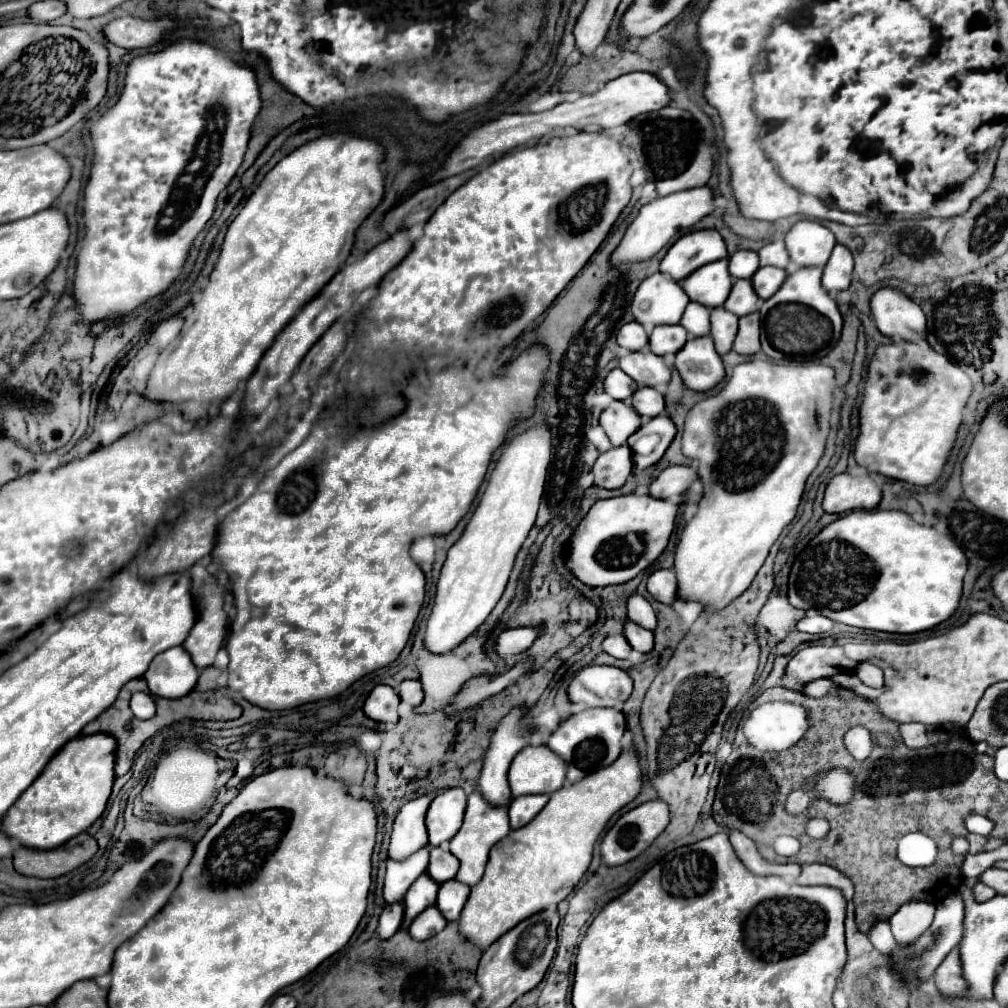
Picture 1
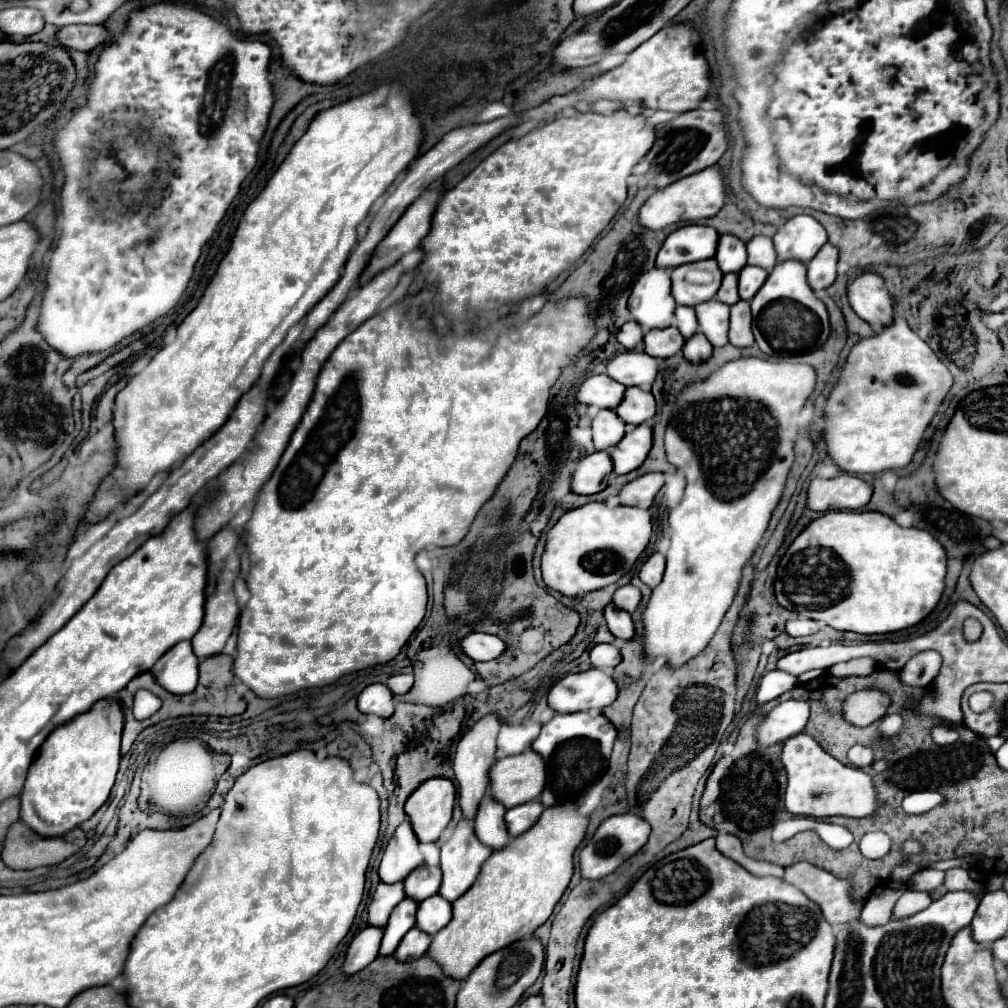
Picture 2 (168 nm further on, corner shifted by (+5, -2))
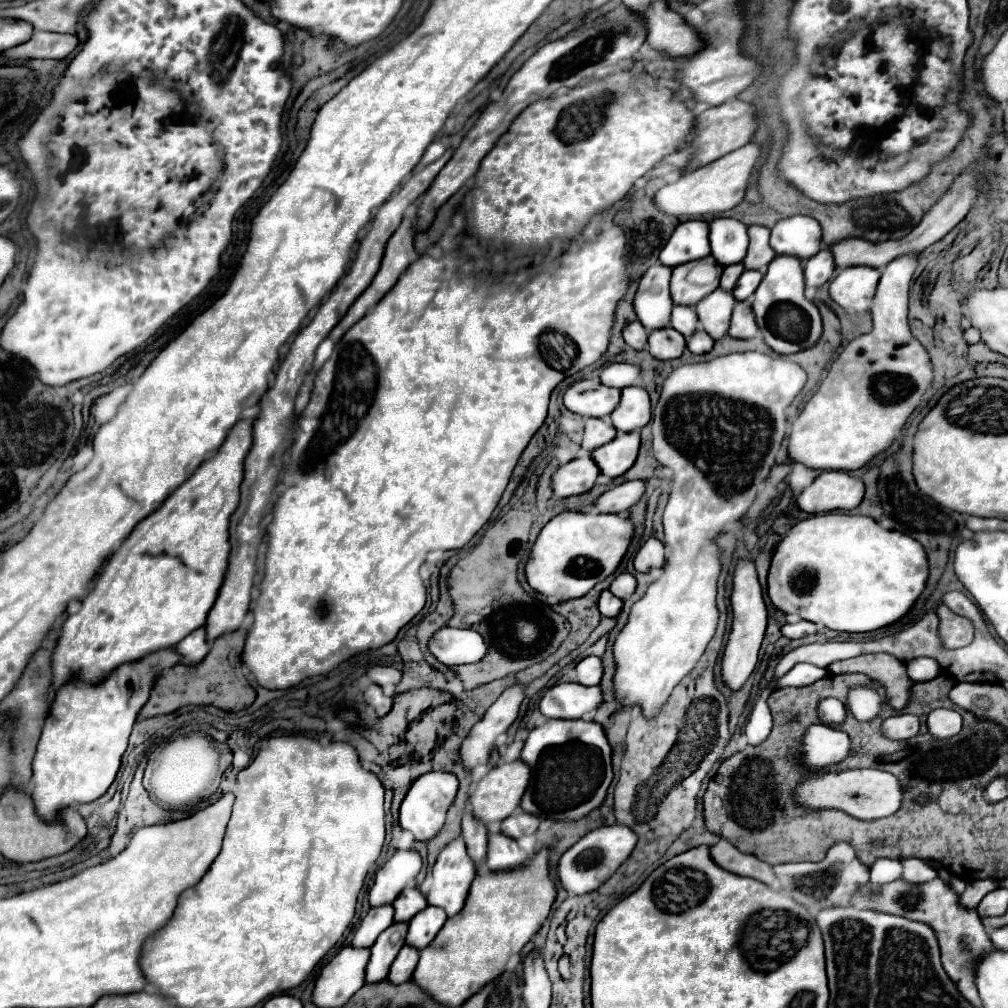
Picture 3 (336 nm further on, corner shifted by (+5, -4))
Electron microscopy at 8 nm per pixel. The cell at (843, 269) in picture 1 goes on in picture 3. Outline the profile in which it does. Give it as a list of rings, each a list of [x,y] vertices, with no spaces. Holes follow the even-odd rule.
[[[824,246],[816,256],[808,258],[804,262],[804,278],[806,278],[806,286],[822,286],[826,284],[834,274],[834,256],[832,252]]]

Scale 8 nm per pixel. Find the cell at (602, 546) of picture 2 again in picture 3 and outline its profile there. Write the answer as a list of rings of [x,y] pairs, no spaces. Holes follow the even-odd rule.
[[[632,480],[606,490],[594,502],[596,512],[600,514],[562,512],[554,516],[540,530],[526,562],[526,580],[532,590],[548,598],[572,600],[584,596],[598,582],[610,576],[624,558],[634,534],[634,524],[630,518],[618,512],[626,512],[630,506],[634,506],[642,498],[644,488],[644,480]]]

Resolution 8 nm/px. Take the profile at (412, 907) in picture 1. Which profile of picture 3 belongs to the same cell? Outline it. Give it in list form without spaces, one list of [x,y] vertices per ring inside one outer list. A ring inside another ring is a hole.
[[[404,922],[392,924],[378,936],[376,944],[370,948],[370,962],[366,966],[366,984],[380,982],[388,976],[390,964],[394,962],[400,948],[404,946],[406,930],[408,930],[408,924]]]

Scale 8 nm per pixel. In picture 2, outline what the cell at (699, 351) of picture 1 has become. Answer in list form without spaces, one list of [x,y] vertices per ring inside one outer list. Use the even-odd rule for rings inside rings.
[[[694,334],[690,340],[686,340],[682,354],[690,364],[702,364],[712,356],[712,344],[708,342],[708,338],[704,338],[704,334]]]

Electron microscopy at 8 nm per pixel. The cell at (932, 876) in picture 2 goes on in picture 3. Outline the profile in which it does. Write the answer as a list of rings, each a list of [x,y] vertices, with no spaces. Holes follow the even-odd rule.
[[[904,858],[904,860],[900,860],[900,864],[902,864],[902,868],[904,868],[902,878],[908,880],[908,882],[912,882],[912,884],[928,882],[928,880],[932,880],[932,878],[938,876],[932,866],[924,864],[924,862],[918,860],[918,858]]]

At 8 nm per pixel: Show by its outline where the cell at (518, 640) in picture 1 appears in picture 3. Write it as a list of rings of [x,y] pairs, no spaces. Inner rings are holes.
[[[440,628],[432,634],[428,640],[430,654],[446,666],[456,664],[472,664],[484,658],[488,652],[482,636],[474,630],[462,630],[462,628]]]

